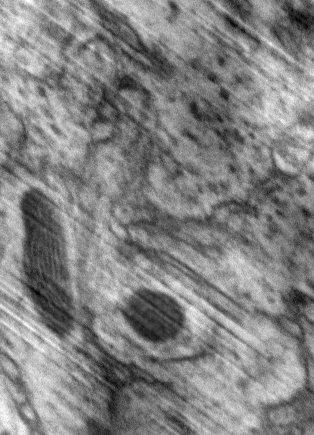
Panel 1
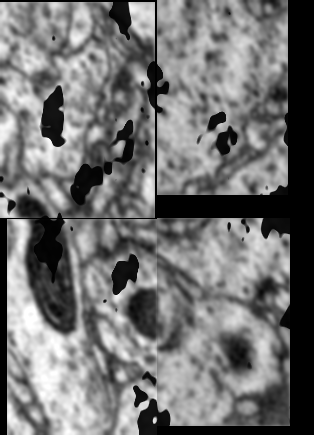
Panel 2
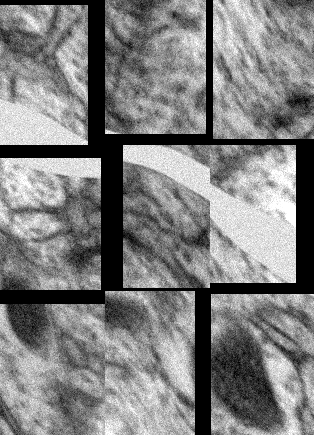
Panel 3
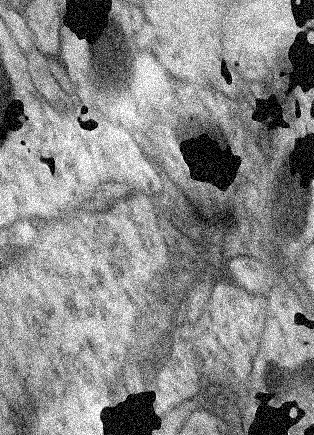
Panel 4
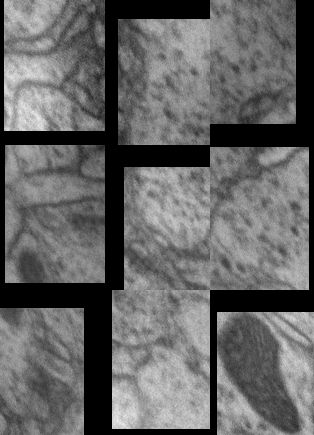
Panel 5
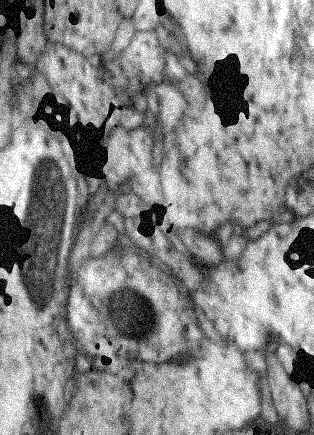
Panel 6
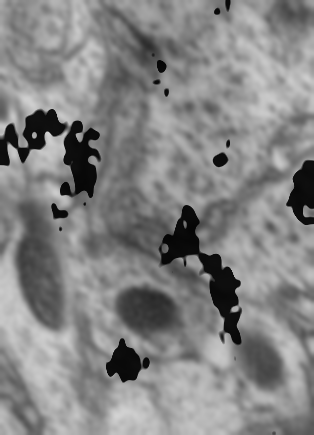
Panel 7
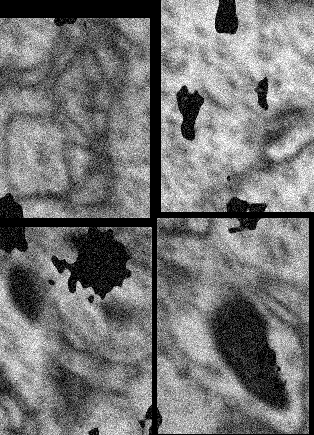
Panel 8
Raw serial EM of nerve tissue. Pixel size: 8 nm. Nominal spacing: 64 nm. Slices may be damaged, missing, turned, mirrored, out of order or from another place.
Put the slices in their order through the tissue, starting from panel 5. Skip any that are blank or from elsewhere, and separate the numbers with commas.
5, 8, 3, 4, 7, 2, 1, 6

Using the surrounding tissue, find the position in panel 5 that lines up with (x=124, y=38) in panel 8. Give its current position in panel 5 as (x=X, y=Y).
(x=145, y=39)

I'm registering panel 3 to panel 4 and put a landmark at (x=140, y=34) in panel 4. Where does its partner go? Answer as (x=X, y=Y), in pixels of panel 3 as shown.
(x=218, y=419)

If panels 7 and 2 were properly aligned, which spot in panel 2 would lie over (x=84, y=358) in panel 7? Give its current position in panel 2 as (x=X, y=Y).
(x=91, y=359)

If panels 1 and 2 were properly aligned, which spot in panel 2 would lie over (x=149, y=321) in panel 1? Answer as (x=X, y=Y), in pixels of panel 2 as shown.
(x=156, y=322)

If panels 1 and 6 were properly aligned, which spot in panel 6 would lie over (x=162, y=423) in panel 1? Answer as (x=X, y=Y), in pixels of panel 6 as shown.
(x=106, y=417)

